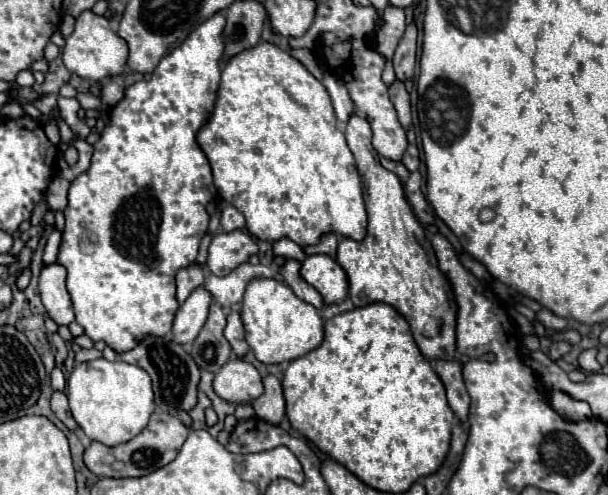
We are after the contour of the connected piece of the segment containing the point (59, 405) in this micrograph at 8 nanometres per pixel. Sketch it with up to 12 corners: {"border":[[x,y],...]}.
{"border":[[64,392],[52,394],[54,414],[70,428],[78,430],[70,414]]}

